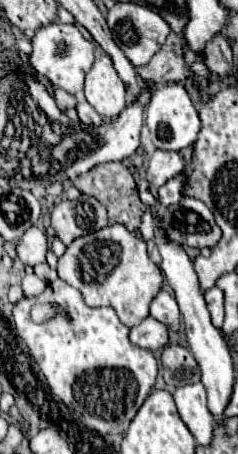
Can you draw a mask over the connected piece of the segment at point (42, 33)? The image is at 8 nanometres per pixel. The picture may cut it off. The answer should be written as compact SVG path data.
M52 23L36 31L32 39L32 55L30 65L38 75L44 75L52 85L66 89L68 93L76 95L84 87L84 77L94 63L94 41L86 39L76 25L62 25Z

